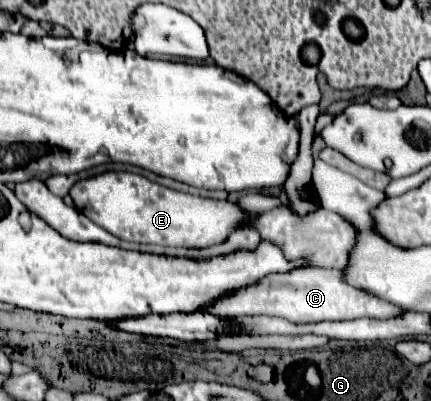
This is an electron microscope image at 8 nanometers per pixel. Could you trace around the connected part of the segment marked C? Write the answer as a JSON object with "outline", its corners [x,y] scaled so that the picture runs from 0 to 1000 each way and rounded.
{"outline":[[[696,668],[677,673],[677,683],[631,683],[631,693],[613,693],[594,713],[575,723],[557,723],[557,733],[538,733],[524,753],[510,753],[497,783],[548,793],[548,788],[645,788],[682,808],[733,808],[752,798],[826,798],[826,793],[923,793],[942,773],[872,743],[868,733],[821,718],[798,703],[798,678],[775,668]]]}

